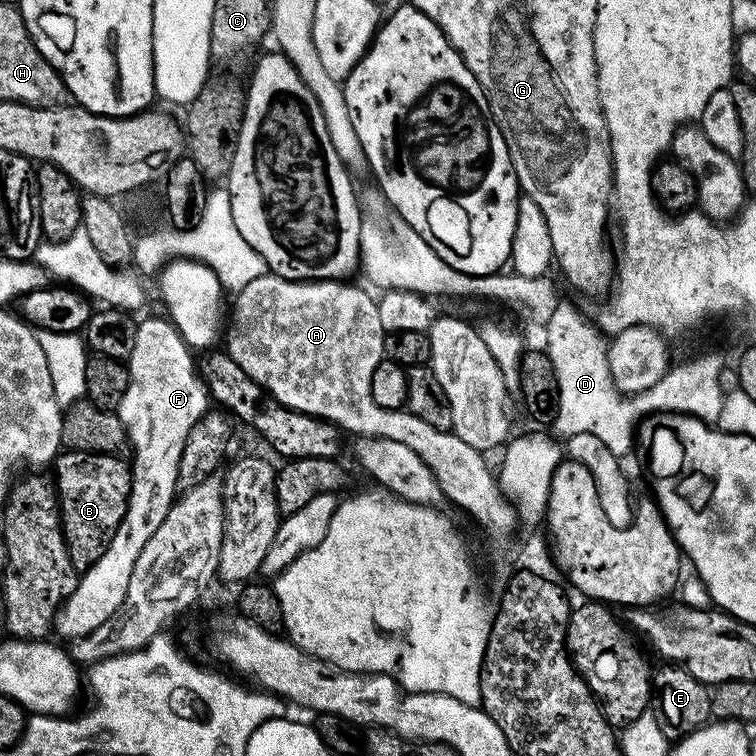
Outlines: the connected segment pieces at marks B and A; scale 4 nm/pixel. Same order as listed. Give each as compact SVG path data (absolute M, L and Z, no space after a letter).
M64 450L54 461L56 495L60 498L60 515L64 541L70 562L77 570L86 570L106 554L118 526L124 520L128 499L133 492L132 466L127 459L106 452Z
M263 274L254 278L248 285L235 293L236 305L232 308L232 325L227 325L228 344L226 350L246 370L246 374L254 382L258 382L269 396L273 396L279 404L286 405L287 408L294 409L295 412L305 412L311 416L321 416L323 420L328 420L335 424L337 428L345 433L353 432L360 438L380 438L384 435L385 422L382 416L382 406L374 402L372 397L372 379L374 370L380 365L381 360L385 359L384 338L386 335L384 319L380 317L380 306L375 299L371 300L366 293L354 285L352 282L341 282L338 280L287 280L275 274Z

